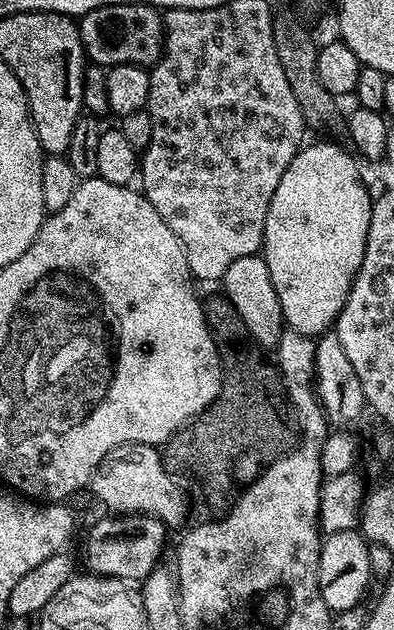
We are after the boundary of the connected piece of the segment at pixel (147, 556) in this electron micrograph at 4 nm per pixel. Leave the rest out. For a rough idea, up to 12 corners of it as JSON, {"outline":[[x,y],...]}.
{"outline":[[149,514],[105,517],[86,538],[85,569],[145,580],[167,527]]}

